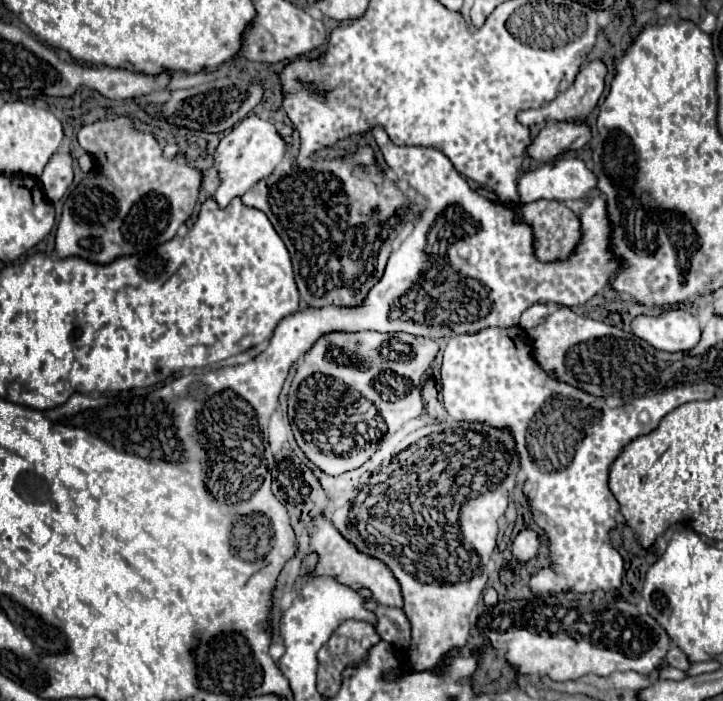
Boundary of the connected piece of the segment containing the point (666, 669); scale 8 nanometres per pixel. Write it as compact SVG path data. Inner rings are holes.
M664 664L664 666L660 668L660 678L666 678L666 680L684 680L684 678L686 678L686 672Z

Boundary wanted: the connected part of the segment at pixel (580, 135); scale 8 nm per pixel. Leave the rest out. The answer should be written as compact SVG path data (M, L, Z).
M548 122L526 148L526 156L536 162L548 162L562 152L582 148L590 140L590 128L582 122Z

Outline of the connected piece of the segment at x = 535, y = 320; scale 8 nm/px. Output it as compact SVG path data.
M536 302L532 304L528 310L524 310L524 314L520 316L520 324L524 330L530 330L534 326L538 326L548 314L550 314L552 306L550 304L542 304L542 302Z

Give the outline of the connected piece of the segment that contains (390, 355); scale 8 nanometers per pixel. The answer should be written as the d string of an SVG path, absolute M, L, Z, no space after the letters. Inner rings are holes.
M362 330L362 332L328 332L320 336L314 342L314 346L298 360L296 376L292 380L290 394L288 394L288 416L294 430L294 438L298 446L306 452L310 462L314 462L322 472L330 476L338 476L358 468L374 454L382 432L374 416L362 414L360 398L372 404L386 432L388 430L394 432L400 426L404 426L408 420L418 418L422 414L422 396L420 396L422 378L428 372L430 364L434 362L438 348L440 346L436 340L424 336L412 336L406 332L382 334L374 330ZM378 394L384 394L384 408L378 404L380 402Z

